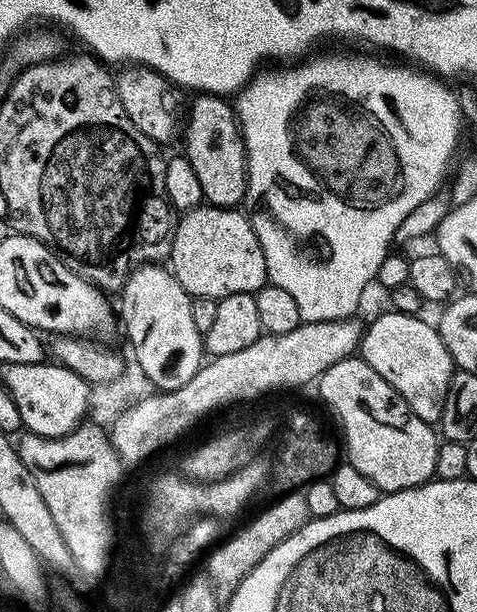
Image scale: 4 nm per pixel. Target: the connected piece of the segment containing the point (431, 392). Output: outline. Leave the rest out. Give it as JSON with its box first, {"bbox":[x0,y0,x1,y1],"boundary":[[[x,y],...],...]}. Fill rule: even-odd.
{"bbox":[360,312,455,424],"boundary":[[[389,312],[374,318],[362,331],[360,356],[375,374],[378,374],[408,404],[420,420],[431,424],[441,423],[443,402],[455,372],[454,361],[440,340],[437,325],[425,322],[425,317]]]}

